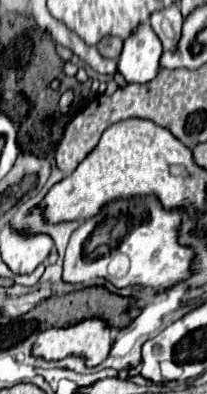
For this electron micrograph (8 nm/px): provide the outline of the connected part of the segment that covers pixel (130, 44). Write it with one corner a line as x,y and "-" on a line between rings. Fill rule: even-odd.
140,23
128,39
124,39
122,53
118,57
118,73
128,83
148,83
158,73
162,45
148,23

